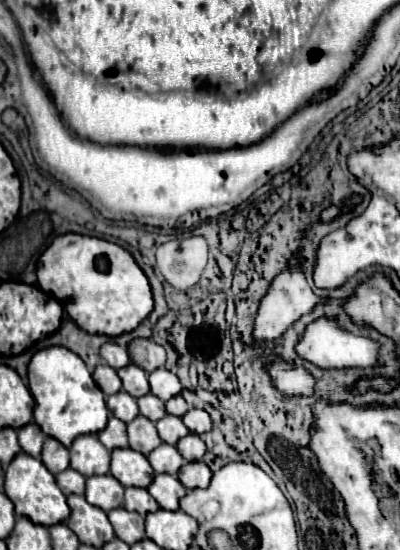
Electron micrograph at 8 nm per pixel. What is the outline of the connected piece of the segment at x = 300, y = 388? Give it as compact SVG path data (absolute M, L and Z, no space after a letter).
M272 359L270 375L272 375L274 387L282 391L286 397L312 395L314 377L300 365L290 365L282 359Z

